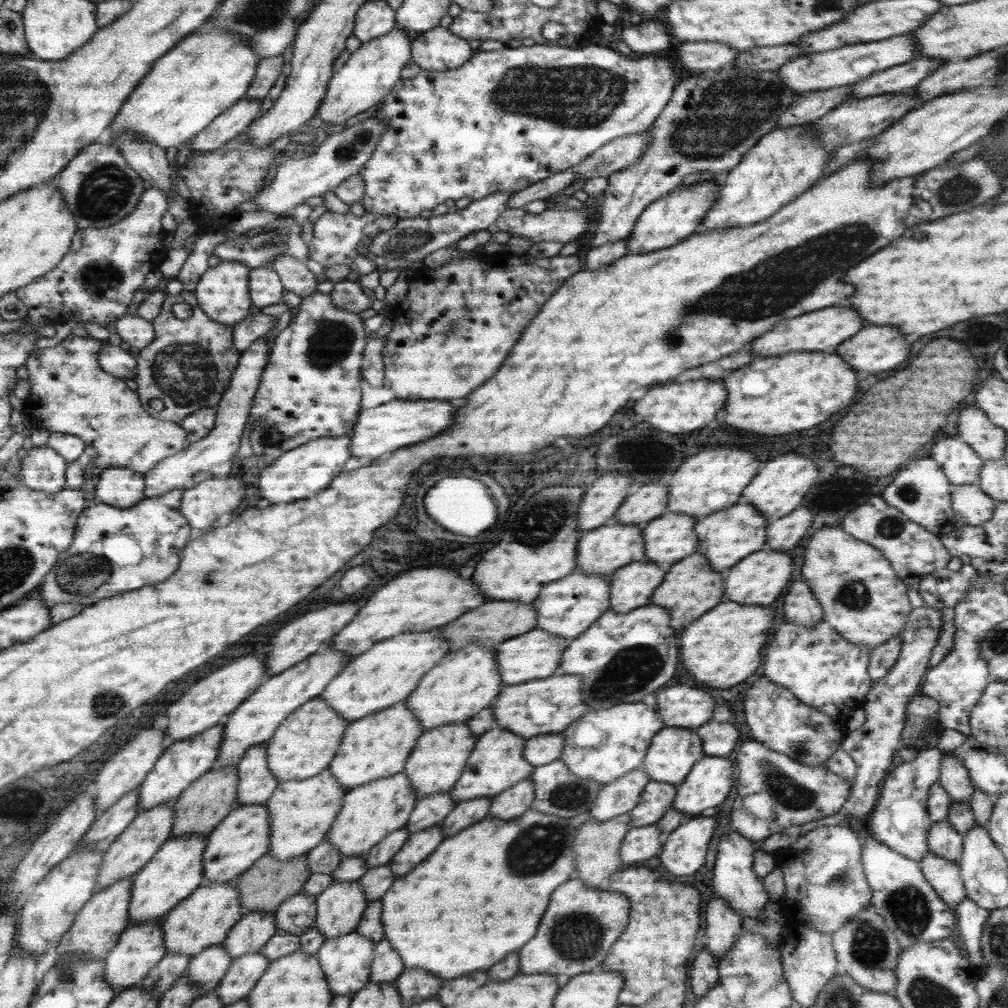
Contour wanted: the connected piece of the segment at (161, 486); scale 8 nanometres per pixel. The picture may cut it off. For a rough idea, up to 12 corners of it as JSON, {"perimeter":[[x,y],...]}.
{"perimeter":[[266,334],[240,352],[199,441],[142,474],[144,496],[231,471],[262,368]]}

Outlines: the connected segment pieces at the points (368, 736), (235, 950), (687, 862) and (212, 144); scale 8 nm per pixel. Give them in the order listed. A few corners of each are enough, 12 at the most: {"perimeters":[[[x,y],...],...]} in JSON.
{"perimeters":[[[405,701],[350,722],[327,765],[345,792],[403,770]],[[243,912],[222,941],[230,960],[261,950],[274,914]],[[705,813],[686,818],[658,852],[673,876],[705,861],[715,826]],[[241,97],[190,138],[191,155],[215,150],[258,116]]]}

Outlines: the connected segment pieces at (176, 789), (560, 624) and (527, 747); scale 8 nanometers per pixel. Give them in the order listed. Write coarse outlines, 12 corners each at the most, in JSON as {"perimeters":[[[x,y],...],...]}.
{"perimeters":[[[223,725],[166,744],[138,812],[173,801],[218,760]],[[573,567],[541,588],[535,628],[573,640],[609,610],[609,583]],[[561,733],[524,740],[522,755],[535,767],[560,758]]]}

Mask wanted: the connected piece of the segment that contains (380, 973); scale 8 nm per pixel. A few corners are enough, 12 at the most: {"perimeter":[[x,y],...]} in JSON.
{"perimeter":[[383,937],[374,944],[369,981],[391,983],[404,966]]}

